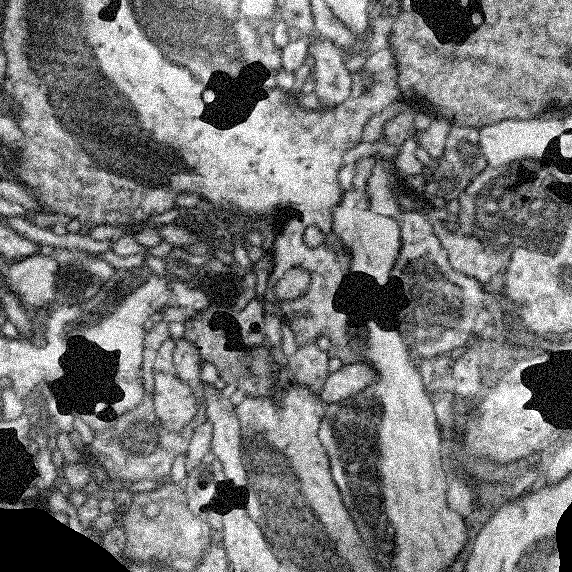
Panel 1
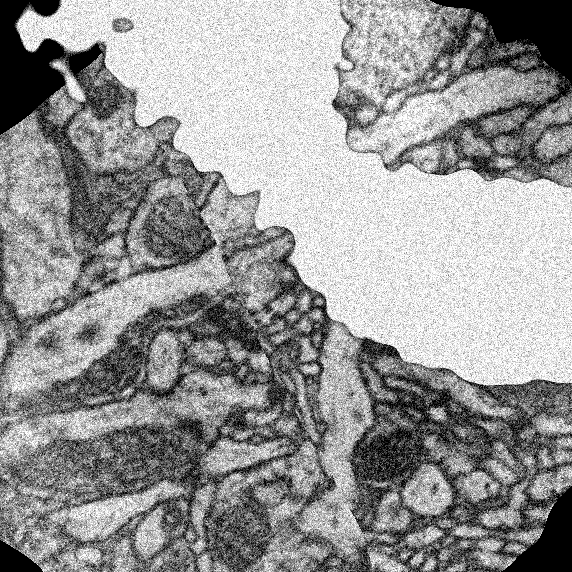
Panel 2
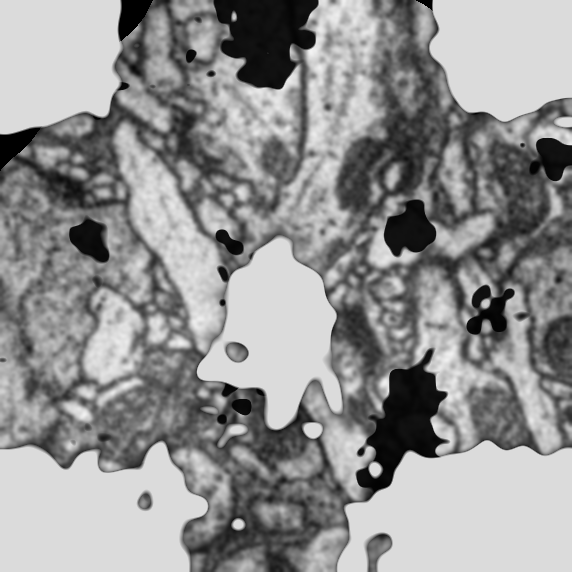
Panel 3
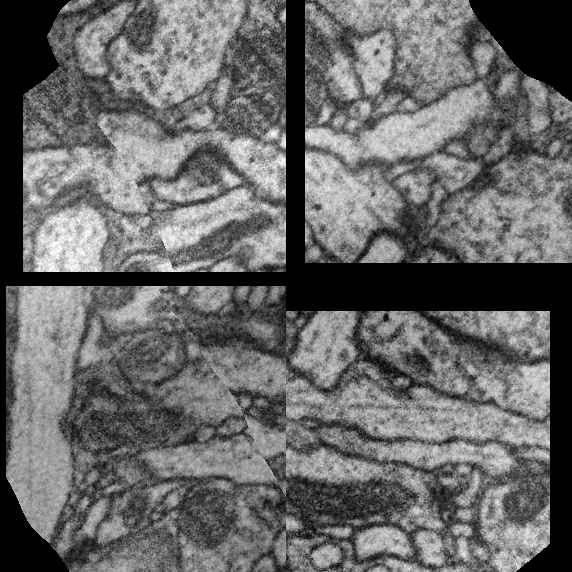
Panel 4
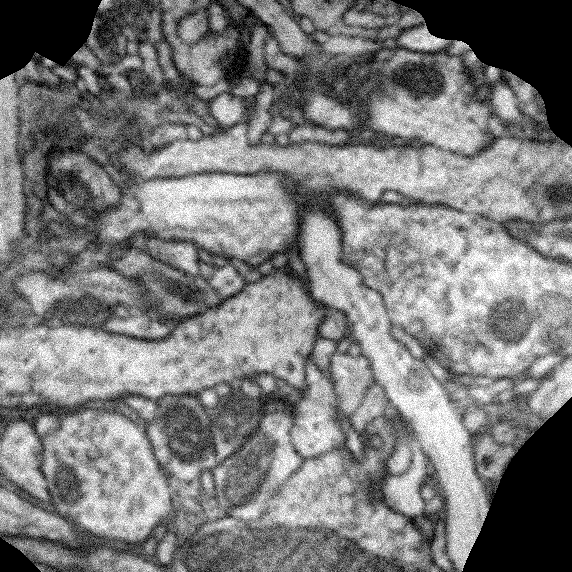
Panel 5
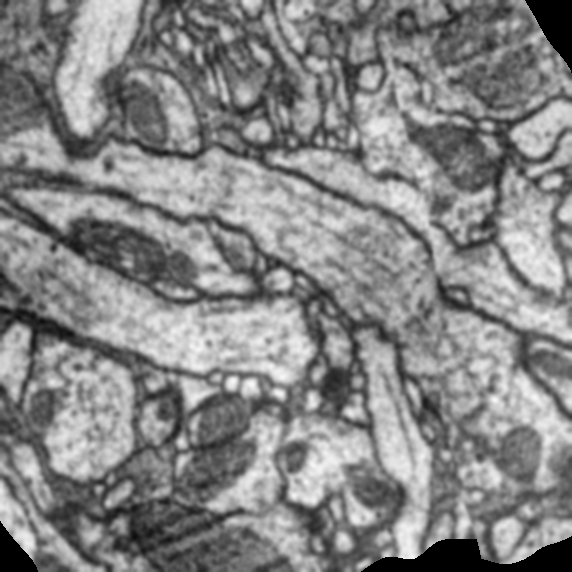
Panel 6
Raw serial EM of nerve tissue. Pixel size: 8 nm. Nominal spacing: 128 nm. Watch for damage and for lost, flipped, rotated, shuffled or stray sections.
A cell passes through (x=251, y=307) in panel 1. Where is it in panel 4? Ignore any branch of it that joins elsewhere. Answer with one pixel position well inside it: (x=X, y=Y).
(x=234, y=425)

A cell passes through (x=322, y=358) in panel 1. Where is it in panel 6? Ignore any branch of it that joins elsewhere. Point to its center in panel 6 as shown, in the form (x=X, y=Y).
(x=236, y=246)

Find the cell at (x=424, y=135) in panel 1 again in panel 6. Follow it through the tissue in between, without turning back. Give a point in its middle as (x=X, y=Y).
(x=242, y=473)

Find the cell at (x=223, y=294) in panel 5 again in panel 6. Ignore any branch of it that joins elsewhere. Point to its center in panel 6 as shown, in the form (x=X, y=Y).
(x=279, y=280)

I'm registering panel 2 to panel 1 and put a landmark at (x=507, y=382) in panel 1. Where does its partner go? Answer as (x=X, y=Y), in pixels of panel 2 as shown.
(x=64, y=211)

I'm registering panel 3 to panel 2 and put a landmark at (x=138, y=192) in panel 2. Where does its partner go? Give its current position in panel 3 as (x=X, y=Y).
(x=246, y=476)

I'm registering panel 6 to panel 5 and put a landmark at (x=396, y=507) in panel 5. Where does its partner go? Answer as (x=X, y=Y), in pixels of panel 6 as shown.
(x=339, y=554)

